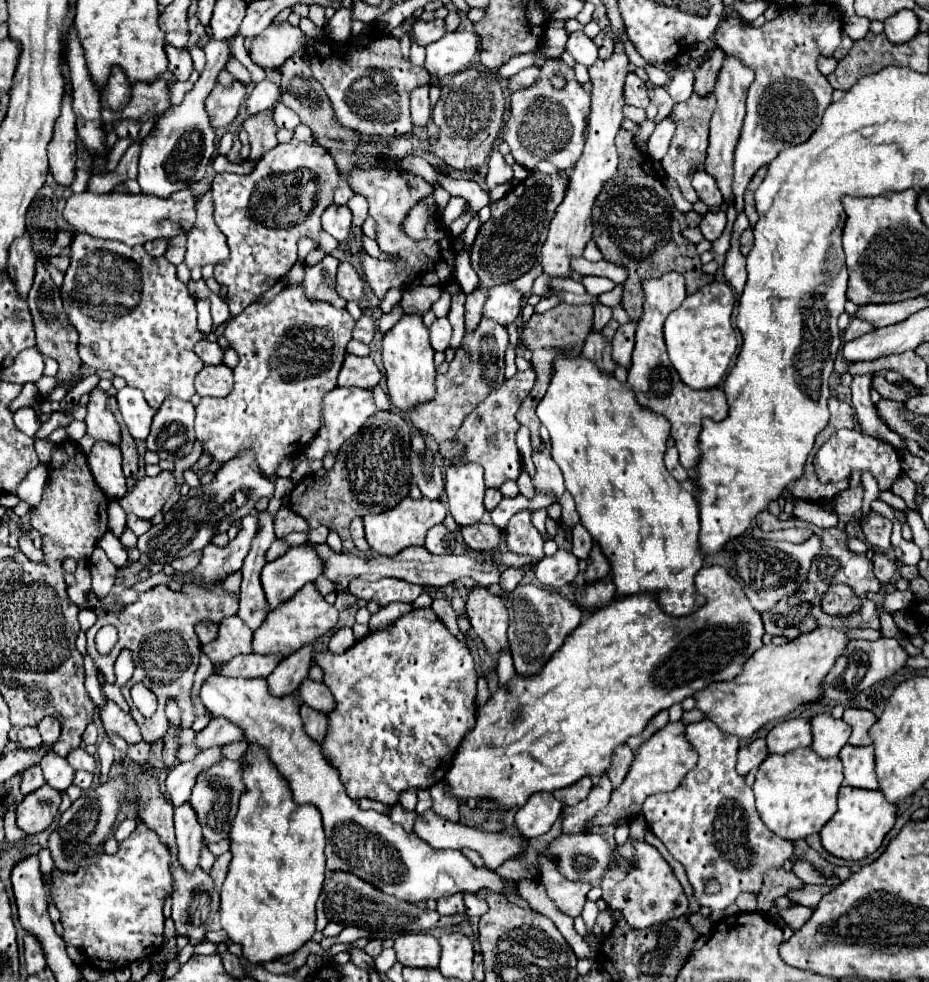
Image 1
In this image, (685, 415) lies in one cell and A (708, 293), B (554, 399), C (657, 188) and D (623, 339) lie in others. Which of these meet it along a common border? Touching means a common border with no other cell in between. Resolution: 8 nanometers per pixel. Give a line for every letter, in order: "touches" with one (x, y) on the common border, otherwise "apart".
A: touches (672, 363)
B: touches (649, 408)
C: touches (658, 277)
D: touches (634, 336)

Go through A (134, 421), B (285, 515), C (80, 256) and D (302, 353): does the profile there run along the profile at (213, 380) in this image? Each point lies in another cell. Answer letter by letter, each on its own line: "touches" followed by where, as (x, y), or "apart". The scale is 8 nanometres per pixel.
A: apart
B: apart
C: touches (194, 378)
D: touches (227, 394)

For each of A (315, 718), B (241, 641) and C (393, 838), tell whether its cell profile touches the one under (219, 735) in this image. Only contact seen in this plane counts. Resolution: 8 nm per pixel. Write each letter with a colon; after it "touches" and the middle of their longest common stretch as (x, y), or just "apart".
A: apart
B: apart
C: touches (233, 721)

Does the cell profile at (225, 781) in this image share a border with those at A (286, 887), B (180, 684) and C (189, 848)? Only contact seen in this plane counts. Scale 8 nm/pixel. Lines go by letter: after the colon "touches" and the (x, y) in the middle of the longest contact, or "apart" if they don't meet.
A: touches (239, 798)
B: apart
C: touches (198, 821)

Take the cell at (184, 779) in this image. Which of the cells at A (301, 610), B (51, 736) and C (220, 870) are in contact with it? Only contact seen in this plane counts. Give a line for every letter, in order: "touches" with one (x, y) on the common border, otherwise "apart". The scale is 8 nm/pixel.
A: apart
B: apart
C: apart

